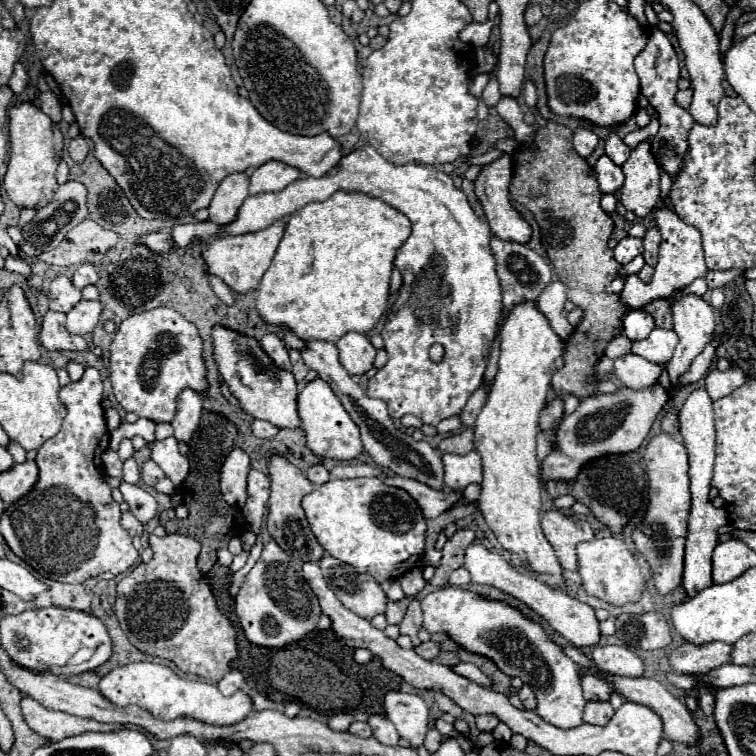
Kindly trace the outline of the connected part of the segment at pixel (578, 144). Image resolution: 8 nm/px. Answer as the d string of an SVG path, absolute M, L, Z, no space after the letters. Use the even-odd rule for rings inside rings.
M580 128L580 130L574 132L574 150L576 150L582 158L588 158L588 156L594 152L596 144L598 144L598 136L596 136L592 130Z

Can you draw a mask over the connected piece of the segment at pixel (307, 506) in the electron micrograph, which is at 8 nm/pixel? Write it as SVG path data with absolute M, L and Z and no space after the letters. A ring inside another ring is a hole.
M332 478L326 484L318 486L314 492L310 492L308 496L304 496L302 508L306 512L308 524L316 540L330 556L354 566L358 572L374 576L378 582L404 576L404 572L414 568L414 564L424 554L426 522L418 504L412 500L412 496L408 496L408 492L386 486L380 478L354 478L354 480Z

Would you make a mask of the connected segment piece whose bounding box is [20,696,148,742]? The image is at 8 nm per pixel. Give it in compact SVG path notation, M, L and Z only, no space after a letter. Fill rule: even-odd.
M22 696L20 708L22 708L26 724L40 736L48 738L50 742L60 742L64 738L78 736L84 732L112 732L120 728L132 728L148 736L144 728L136 728L132 724L100 724L92 718L80 718L80 716L72 716L72 714L58 712L58 710L48 710L32 696Z

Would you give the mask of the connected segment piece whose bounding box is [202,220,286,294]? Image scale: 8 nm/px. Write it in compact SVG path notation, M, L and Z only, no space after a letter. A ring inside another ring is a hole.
M284 220L274 222L266 230L252 232L252 234L242 234L242 236L228 236L212 242L202 250L202 260L206 264L206 272L212 276L218 276L224 280L228 288L232 288L236 294L246 294L258 288L264 272L268 270L274 252L282 240L284 234Z

